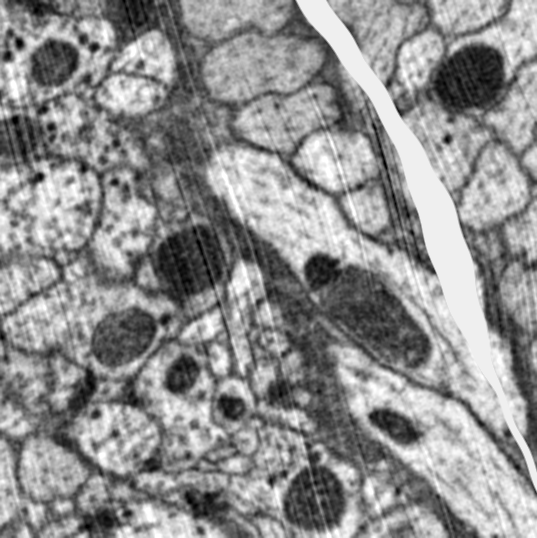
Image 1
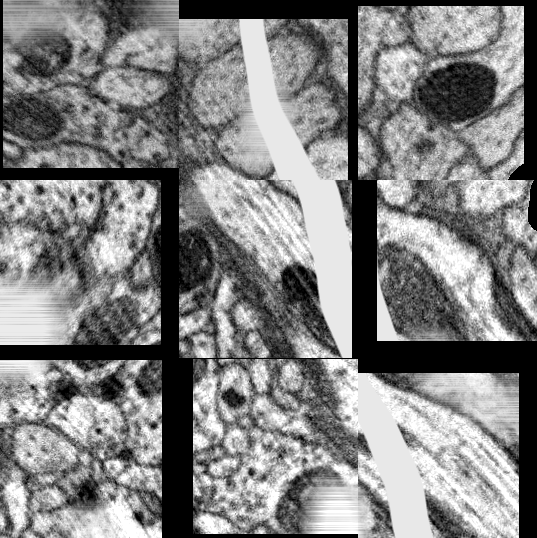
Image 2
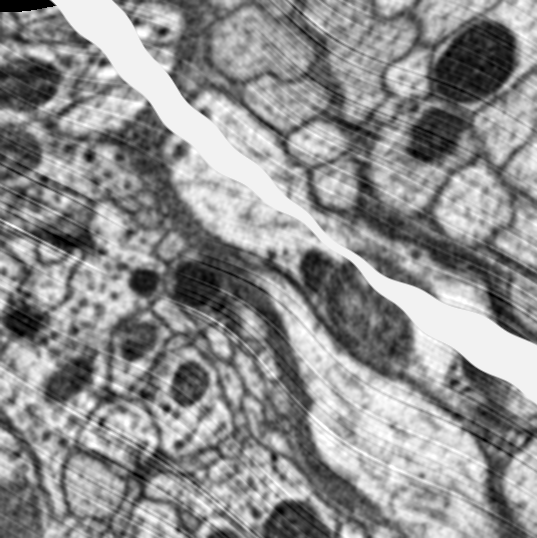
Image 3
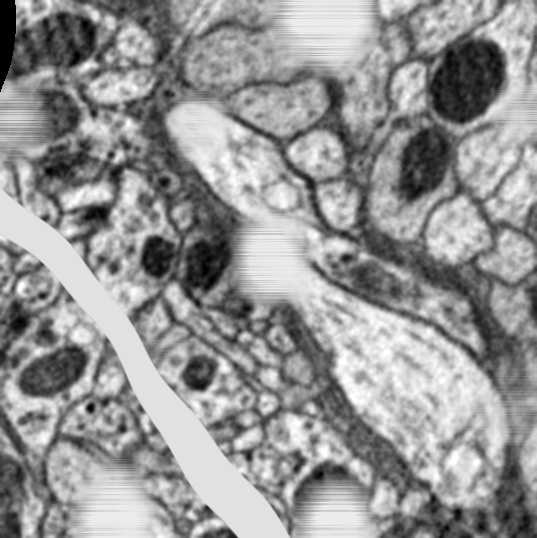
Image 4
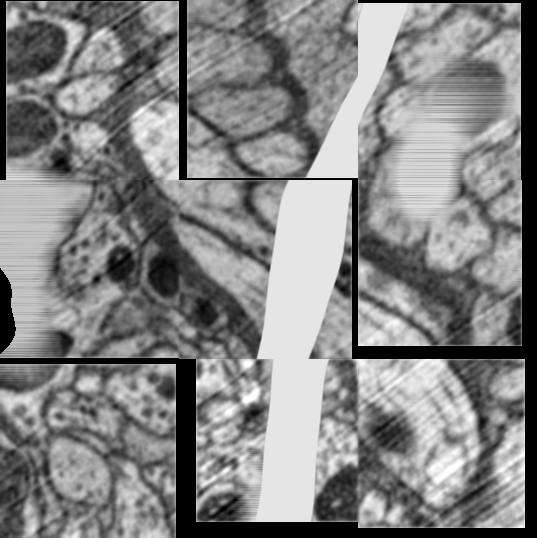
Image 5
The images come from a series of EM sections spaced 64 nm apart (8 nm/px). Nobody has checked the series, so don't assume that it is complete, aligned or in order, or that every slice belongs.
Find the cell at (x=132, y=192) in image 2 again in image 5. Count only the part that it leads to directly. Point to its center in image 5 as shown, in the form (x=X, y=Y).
(x=100, y=262)

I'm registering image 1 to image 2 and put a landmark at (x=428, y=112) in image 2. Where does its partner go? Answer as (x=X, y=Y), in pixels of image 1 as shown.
(x=442, y=106)

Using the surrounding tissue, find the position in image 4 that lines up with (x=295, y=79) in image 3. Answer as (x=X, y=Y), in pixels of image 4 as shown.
(x=297, y=79)

